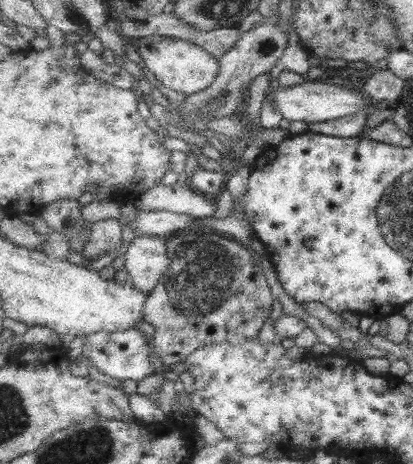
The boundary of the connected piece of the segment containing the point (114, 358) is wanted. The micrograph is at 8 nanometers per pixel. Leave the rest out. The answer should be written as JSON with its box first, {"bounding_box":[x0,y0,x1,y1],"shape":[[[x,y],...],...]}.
{"bounding_box":[82,328,156,383],"shape":[[[137,328],[125,329],[125,331],[101,331],[101,333],[87,335],[82,347],[82,354],[102,373],[117,380],[132,379],[137,383],[156,375],[151,361],[151,353],[154,351],[153,345],[149,344],[149,340]]]}

